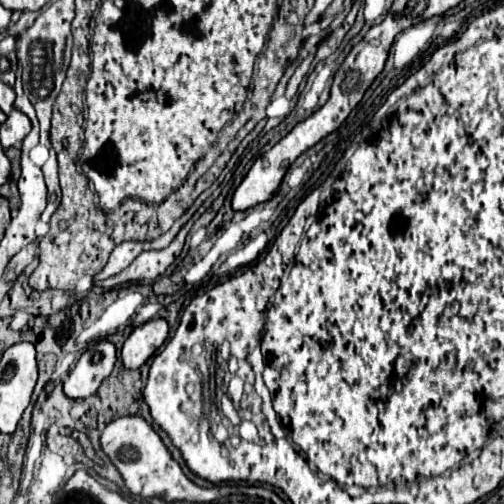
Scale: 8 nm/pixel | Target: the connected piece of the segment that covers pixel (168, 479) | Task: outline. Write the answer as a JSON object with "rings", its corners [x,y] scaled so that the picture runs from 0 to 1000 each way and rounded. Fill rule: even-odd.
{"rings":[[[234,827],[210,843],[210,851],[198,863],[198,887],[214,903],[214,911],[226,919],[234,938],[246,950],[246,962],[266,978],[282,986],[321,986],[329,994],[385,994],[385,998],[413,998],[437,986],[448,986],[456,978],[476,978],[488,962],[425,962],[425,966],[393,966],[381,958],[357,931],[357,923],[341,911],[341,903],[329,895],[329,883],[313,867],[313,859],[302,851],[302,843],[274,827]]]}

